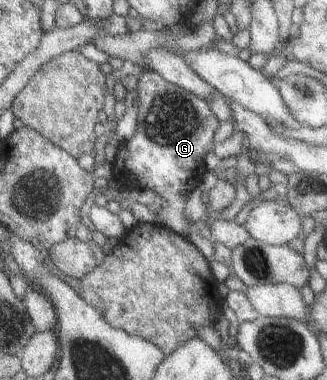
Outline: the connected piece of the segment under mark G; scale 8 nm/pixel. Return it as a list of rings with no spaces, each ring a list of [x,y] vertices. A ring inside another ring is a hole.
[[[150,69],[143,70],[138,79],[138,129],[134,137],[125,143],[122,157],[116,157],[116,165],[110,165],[107,171],[118,183],[133,180],[136,188],[154,191],[163,199],[162,208],[156,213],[157,223],[164,224],[176,233],[187,236],[188,227],[192,223],[185,216],[188,209],[186,199],[209,173],[204,159],[214,149],[214,135],[216,135],[216,129],[220,127],[220,121],[212,113],[209,101],[175,83],[166,81],[158,72]]]

